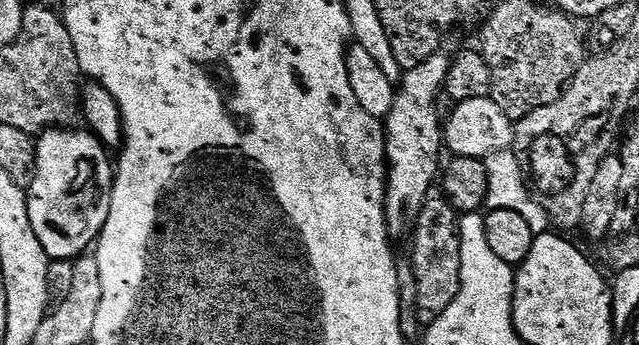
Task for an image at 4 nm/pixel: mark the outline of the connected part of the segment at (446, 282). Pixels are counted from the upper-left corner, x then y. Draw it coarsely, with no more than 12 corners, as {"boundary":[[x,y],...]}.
{"boundary":[[425,196],[409,257],[429,324],[461,288],[460,211]]}

